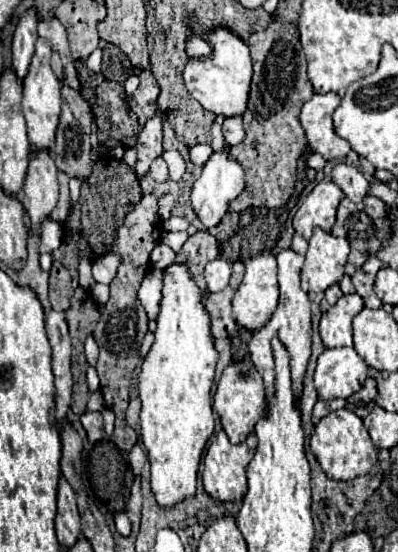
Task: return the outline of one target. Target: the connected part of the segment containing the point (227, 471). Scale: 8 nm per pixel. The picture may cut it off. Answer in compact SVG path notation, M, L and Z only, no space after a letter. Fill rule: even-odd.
M218 432L204 456L202 482L210 498L218 502L238 502L246 494L246 466L254 450L242 444L230 444L226 432Z

